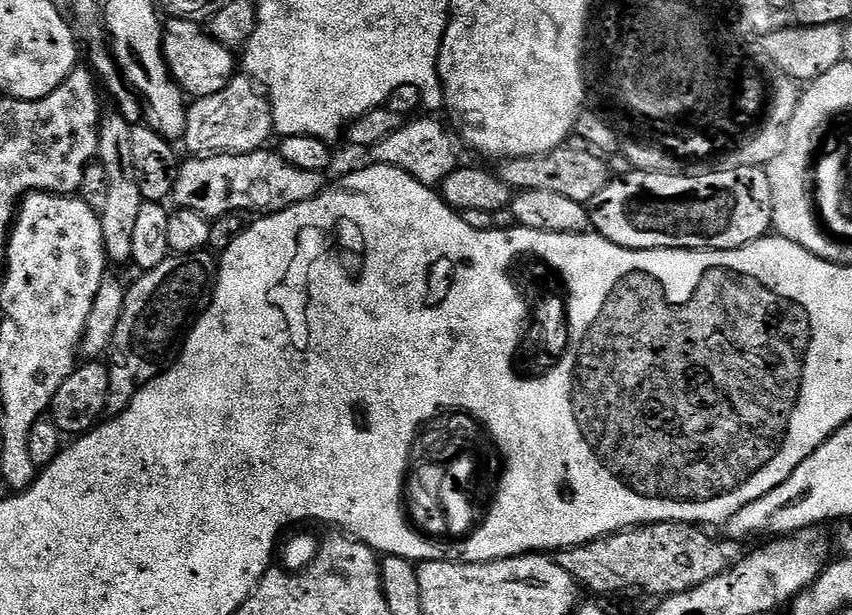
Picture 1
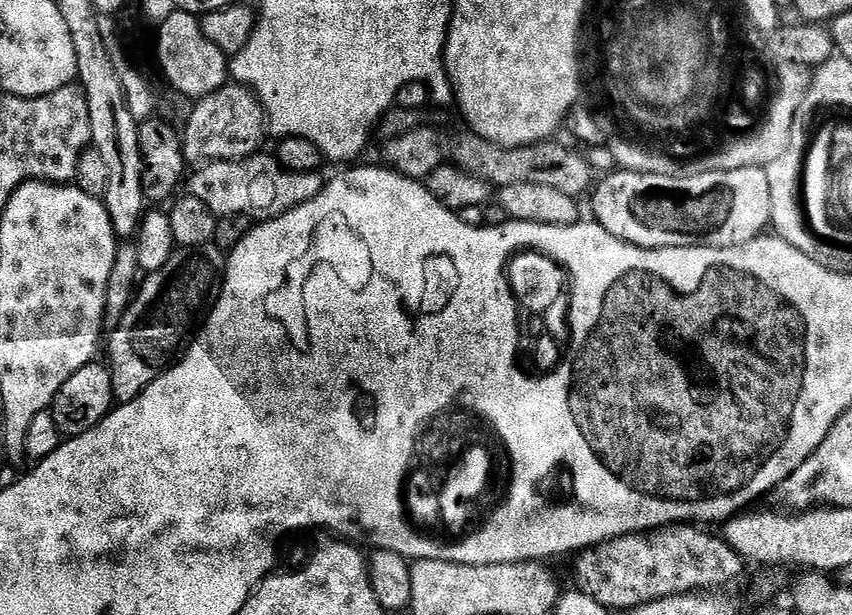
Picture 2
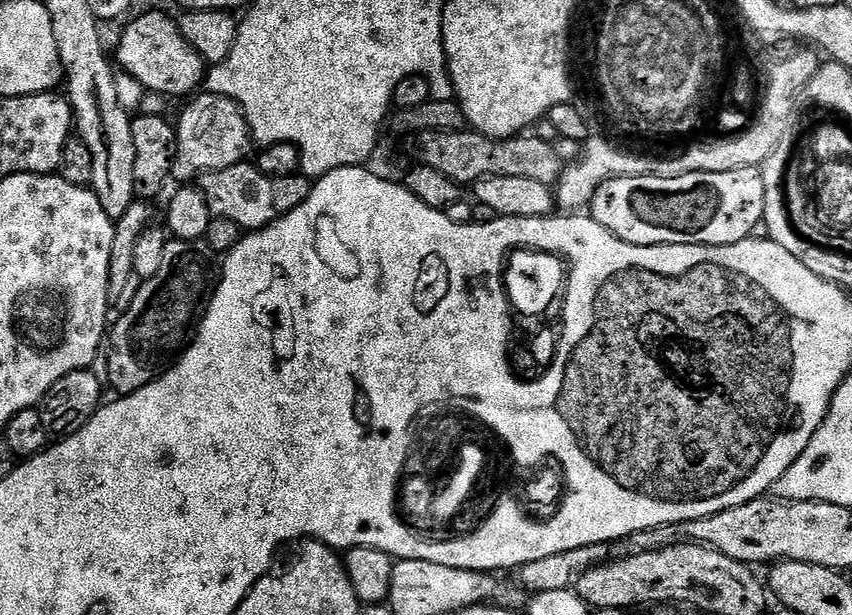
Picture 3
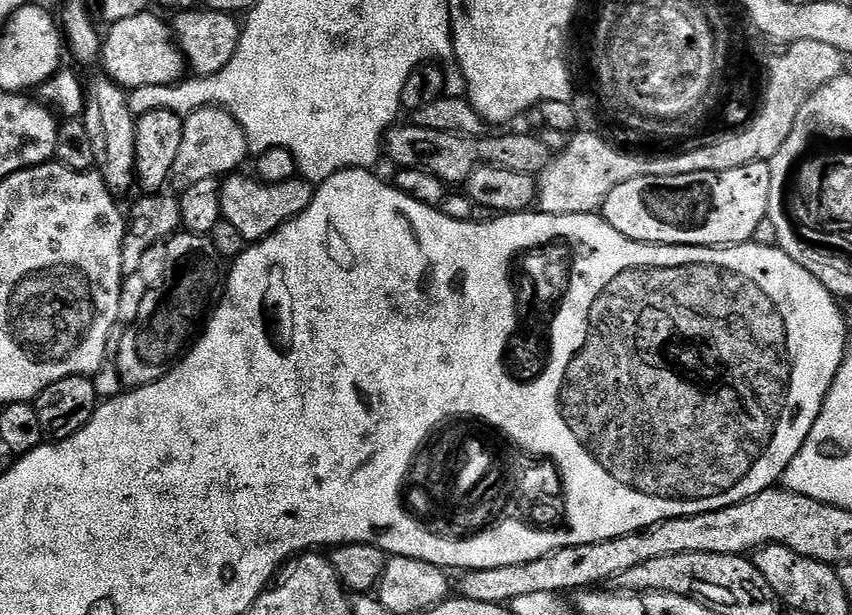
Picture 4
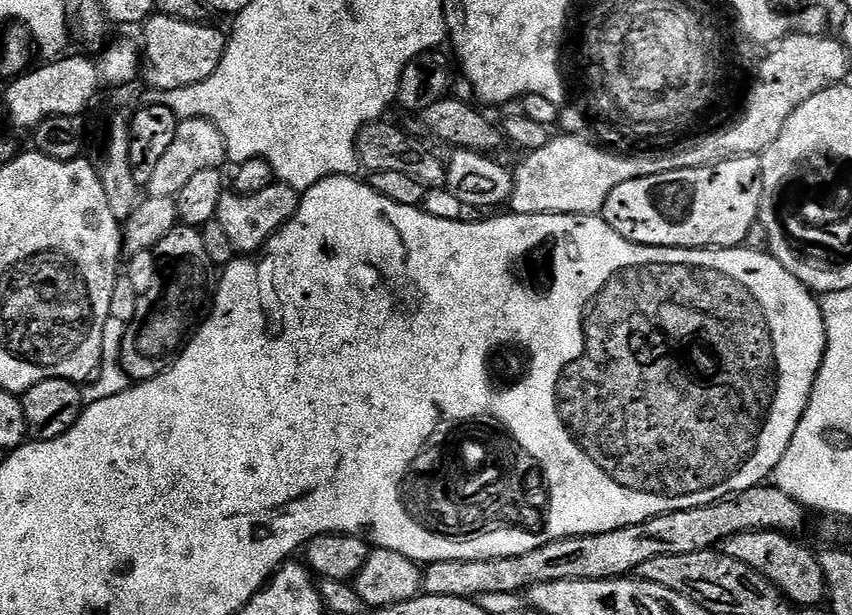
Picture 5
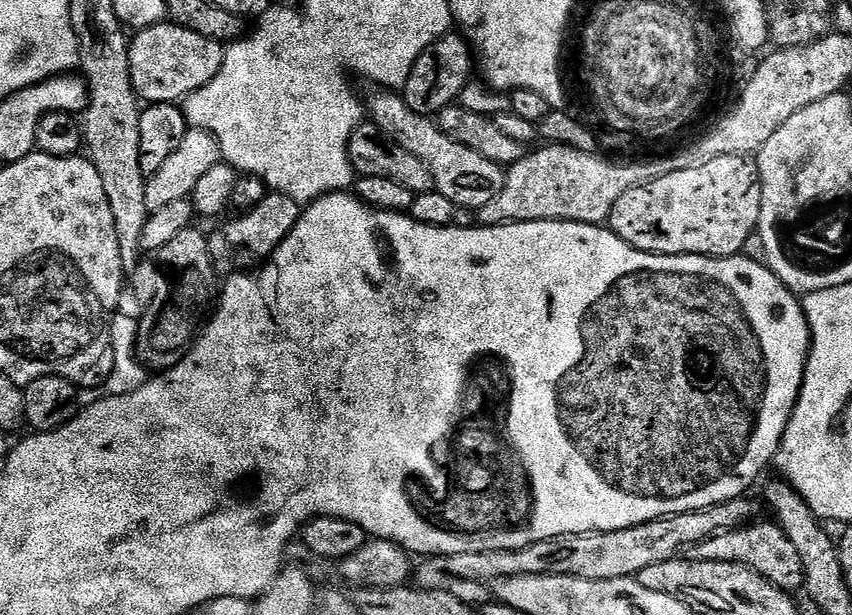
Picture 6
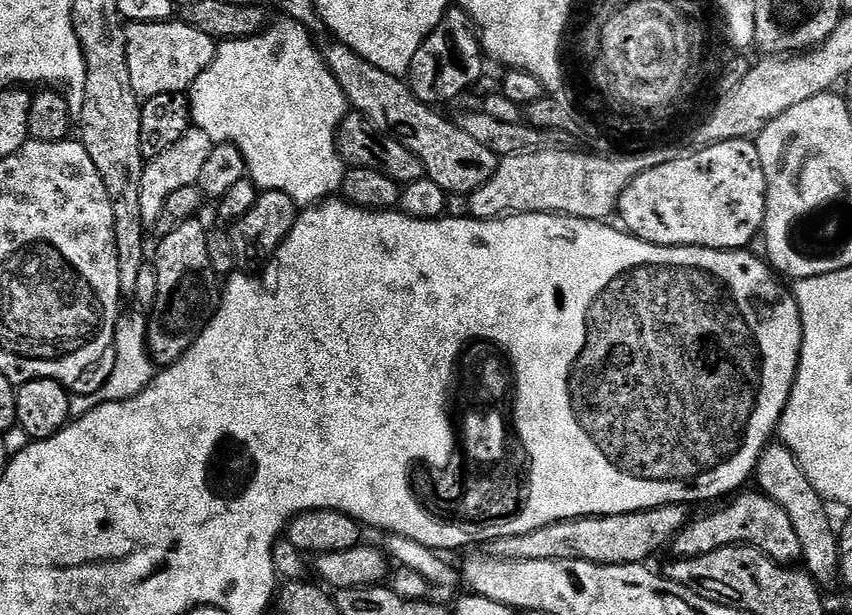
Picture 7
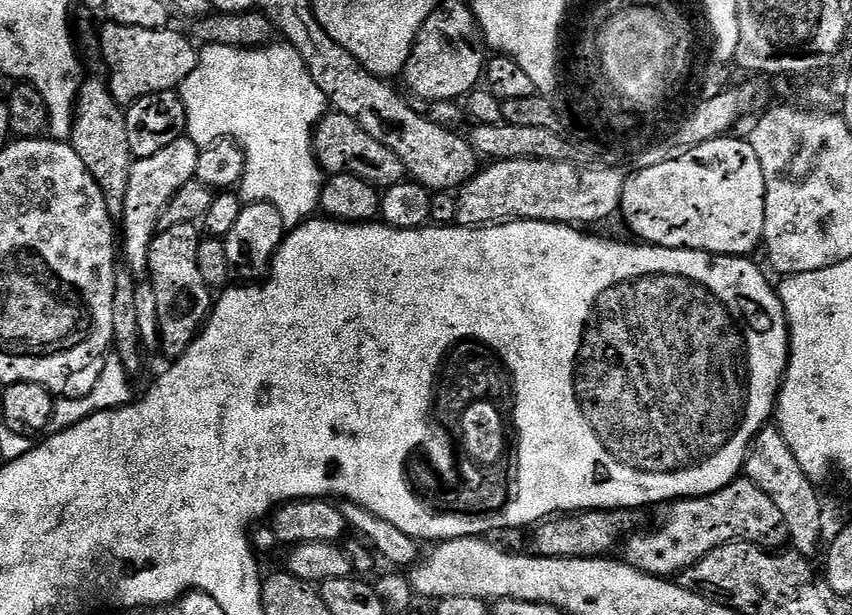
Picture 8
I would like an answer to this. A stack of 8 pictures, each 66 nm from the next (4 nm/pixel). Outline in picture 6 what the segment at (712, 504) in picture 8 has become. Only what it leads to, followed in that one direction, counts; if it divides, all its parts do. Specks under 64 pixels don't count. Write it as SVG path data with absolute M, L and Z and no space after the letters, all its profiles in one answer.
M749 522L738 528L729 528L717 532L710 539L695 545L694 556L697 560L734 561L748 564L758 570L768 580L774 581L780 588L791 589L792 584L801 583L805 575L804 559L798 552L798 546L790 540L779 523L756 524Z

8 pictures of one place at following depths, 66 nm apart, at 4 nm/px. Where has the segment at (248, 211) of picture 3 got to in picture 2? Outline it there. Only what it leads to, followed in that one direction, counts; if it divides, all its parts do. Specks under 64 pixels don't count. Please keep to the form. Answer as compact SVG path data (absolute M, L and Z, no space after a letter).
M264 155L247 156L241 160L214 160L199 165L193 171L196 173L187 177L187 195L198 198L198 202L206 202L217 218L242 214L253 222L263 222L310 202L324 189L326 180L320 177L319 171L291 172L276 161L275 155Z

